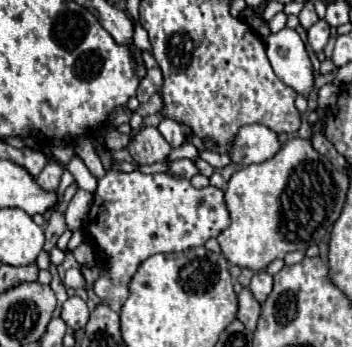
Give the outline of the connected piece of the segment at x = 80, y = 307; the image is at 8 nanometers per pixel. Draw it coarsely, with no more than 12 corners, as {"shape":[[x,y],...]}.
{"shape":[[78,295],[62,305],[62,319],[70,329],[82,329],[90,317]]}

